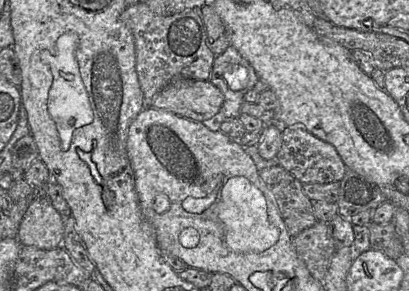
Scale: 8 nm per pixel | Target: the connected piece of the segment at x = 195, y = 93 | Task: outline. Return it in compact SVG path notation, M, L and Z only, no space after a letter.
M178 78L154 97L150 107L205 122L219 113L223 102L222 92L209 80Z

